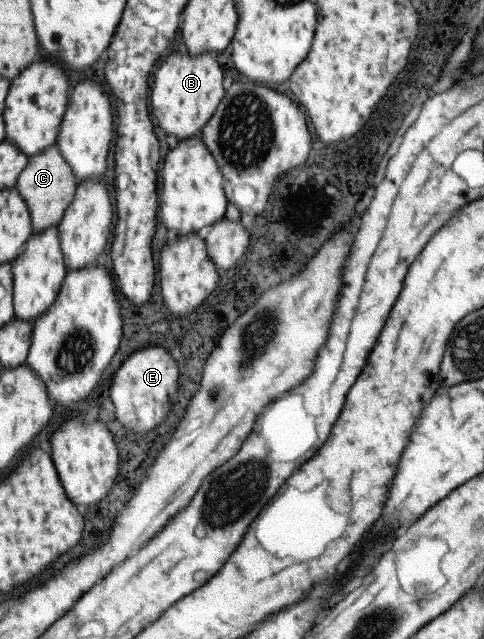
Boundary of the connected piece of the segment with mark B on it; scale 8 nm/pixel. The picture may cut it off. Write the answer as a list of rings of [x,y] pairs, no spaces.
[[[171,52],[163,63],[156,68],[148,96],[149,111],[166,134],[173,134],[179,139],[189,139],[209,120],[219,100],[223,98],[221,86],[223,72],[216,61],[216,56],[203,53],[191,56],[185,52]]]

